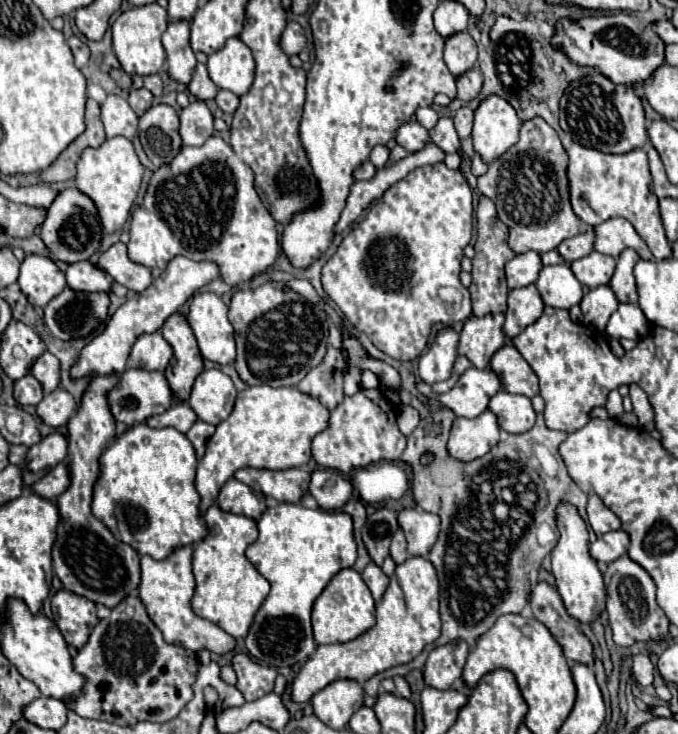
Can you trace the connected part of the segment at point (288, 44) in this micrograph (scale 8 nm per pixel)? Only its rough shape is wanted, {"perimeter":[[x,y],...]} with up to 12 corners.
{"perimeter":[[290,21],[280,45],[286,55],[298,55],[306,47],[304,29]]}

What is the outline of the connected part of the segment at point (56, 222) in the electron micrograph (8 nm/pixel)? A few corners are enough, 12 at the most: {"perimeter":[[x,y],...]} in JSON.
{"perimeter":[[62,189],[40,237],[60,261],[90,259],[102,245],[94,201]]}

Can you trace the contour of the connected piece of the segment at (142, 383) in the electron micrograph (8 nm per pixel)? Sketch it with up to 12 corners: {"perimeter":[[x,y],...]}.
{"perimeter":[[128,369],[108,393],[116,421],[170,409],[162,371]]}

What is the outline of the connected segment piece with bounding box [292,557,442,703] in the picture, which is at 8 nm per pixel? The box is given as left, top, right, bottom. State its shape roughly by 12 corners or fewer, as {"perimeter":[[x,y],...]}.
{"perimeter":[[406,559],[376,605],[376,625],[318,645],[292,701],[336,679],[364,683],[440,637],[440,585]]}

